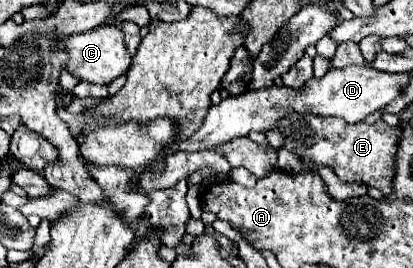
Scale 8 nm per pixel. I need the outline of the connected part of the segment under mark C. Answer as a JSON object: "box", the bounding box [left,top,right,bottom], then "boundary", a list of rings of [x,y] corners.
{"box":[59,25,133,85],"boundary":[[[103,25],[103,27],[97,27],[87,33],[65,37],[59,43],[59,49],[69,53],[67,69],[73,75],[77,75],[79,79],[89,81],[89,83],[105,83],[107,85],[113,79],[125,75],[125,71],[131,67],[131,61],[133,61],[133,57],[127,53],[127,47],[123,41],[123,31],[117,29],[115,25]]]}

